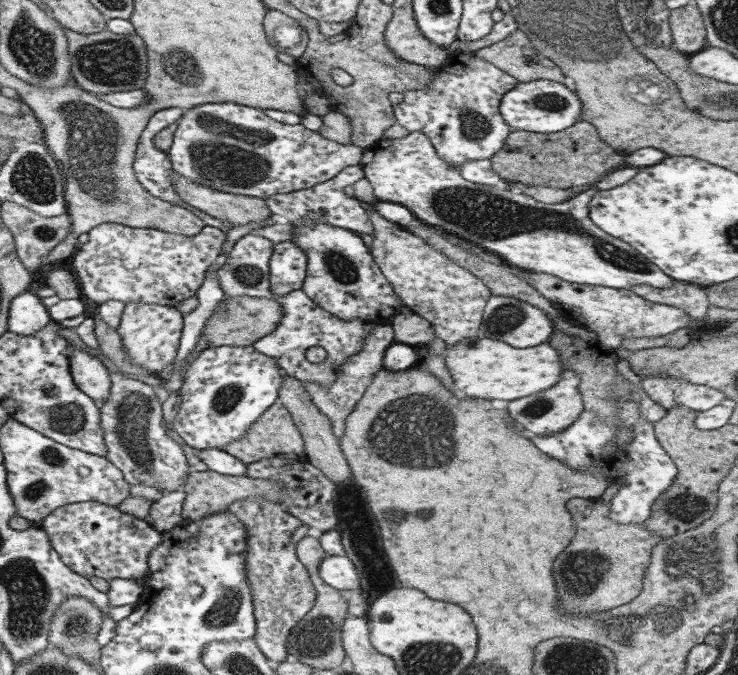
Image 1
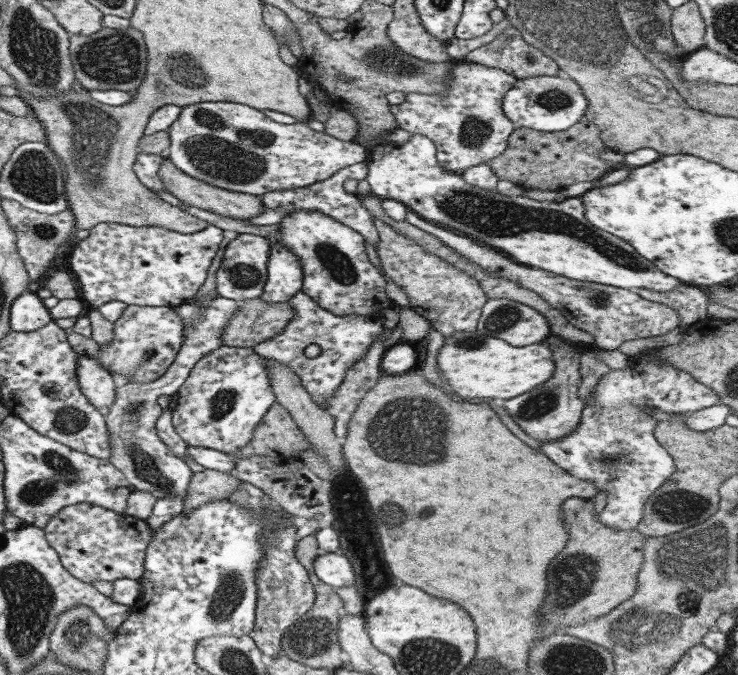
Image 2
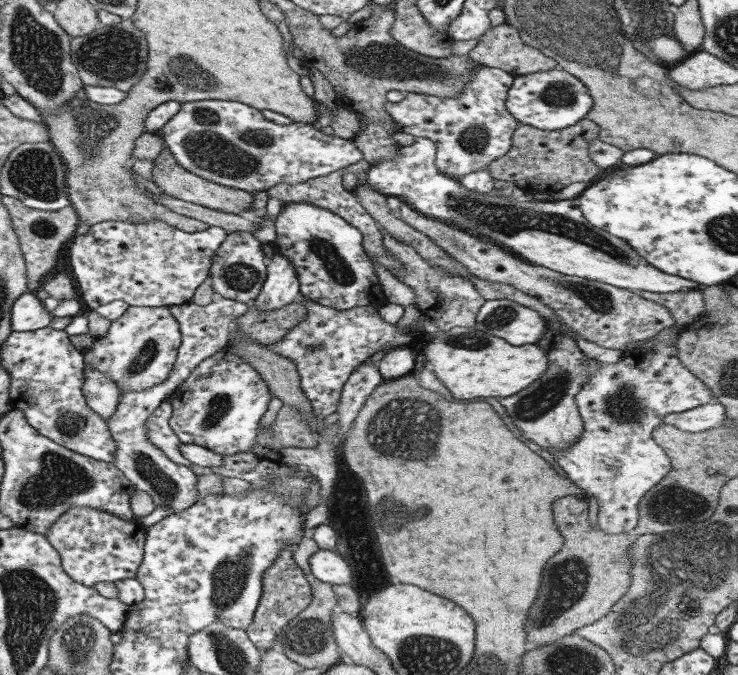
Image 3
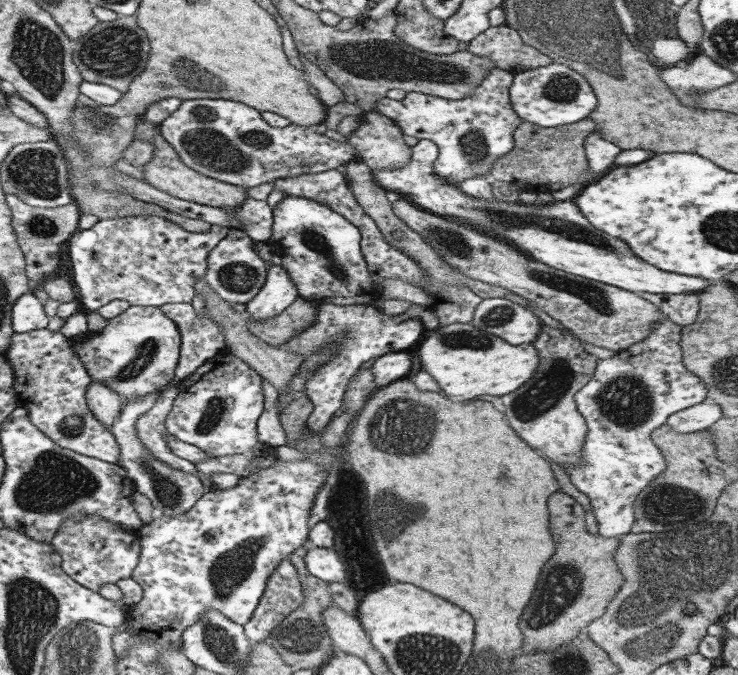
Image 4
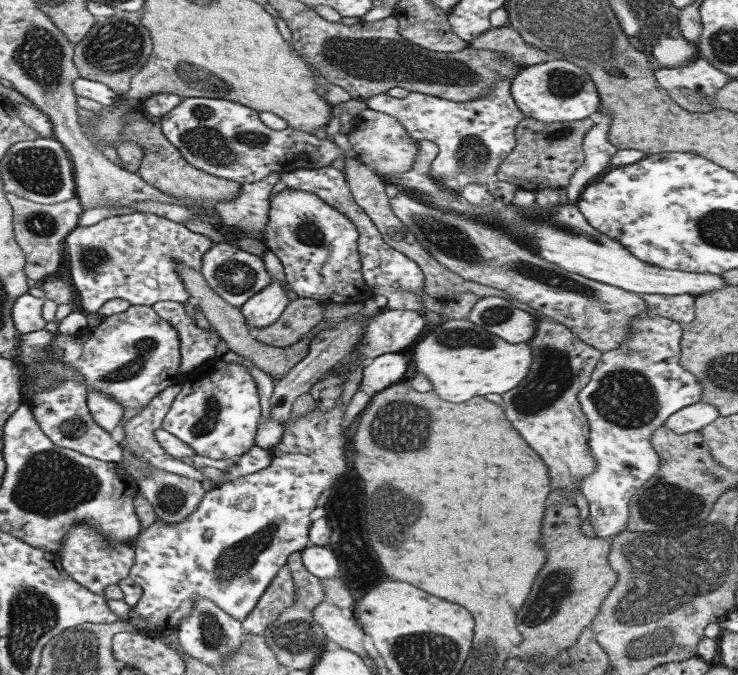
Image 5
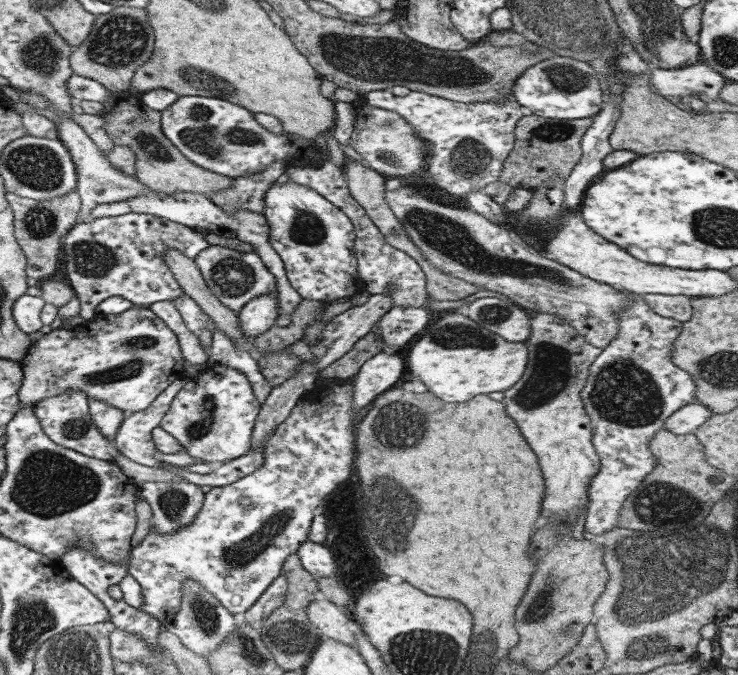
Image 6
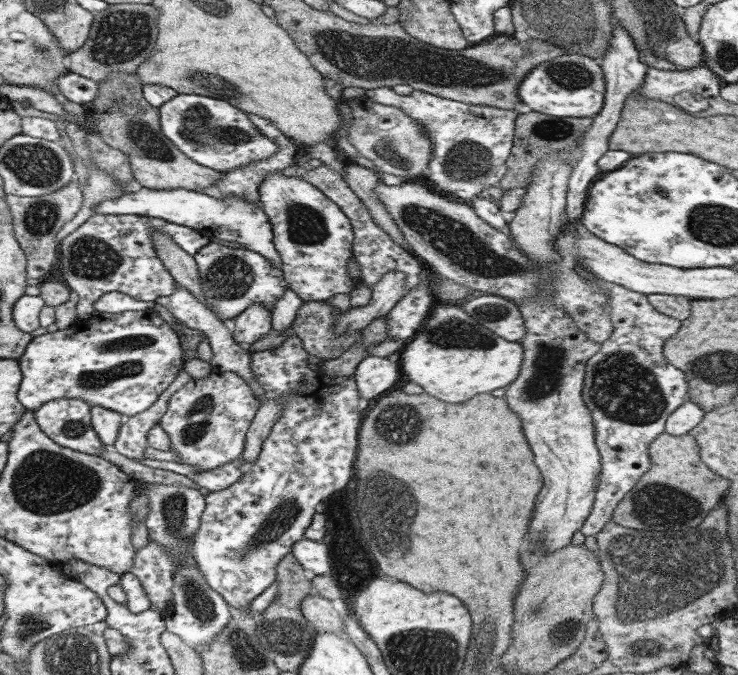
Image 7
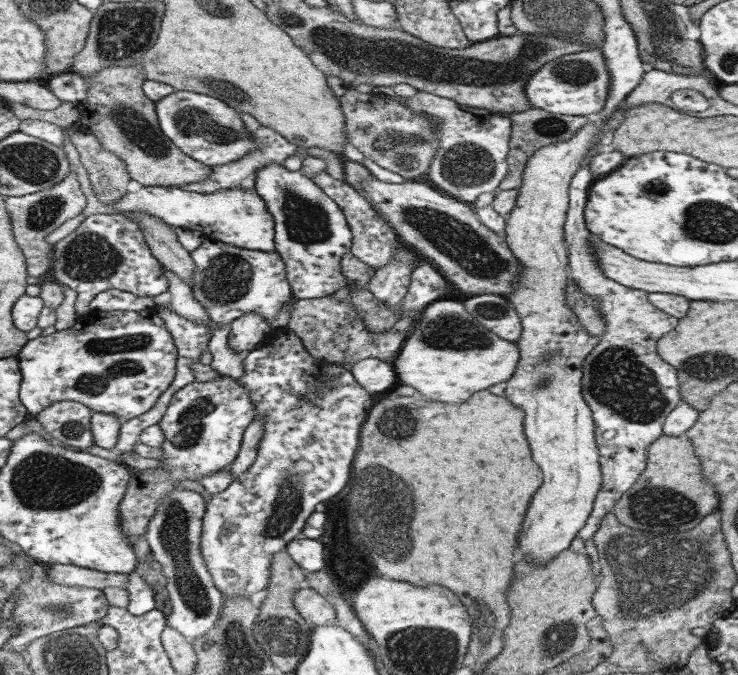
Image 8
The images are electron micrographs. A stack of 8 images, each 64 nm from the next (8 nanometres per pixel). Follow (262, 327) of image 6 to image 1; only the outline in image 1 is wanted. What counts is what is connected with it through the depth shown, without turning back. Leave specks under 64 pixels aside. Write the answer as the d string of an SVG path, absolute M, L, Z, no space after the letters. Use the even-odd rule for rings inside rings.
M292 241L276 243L269 263L270 289L276 295L286 295L302 289L308 267L304 249Z

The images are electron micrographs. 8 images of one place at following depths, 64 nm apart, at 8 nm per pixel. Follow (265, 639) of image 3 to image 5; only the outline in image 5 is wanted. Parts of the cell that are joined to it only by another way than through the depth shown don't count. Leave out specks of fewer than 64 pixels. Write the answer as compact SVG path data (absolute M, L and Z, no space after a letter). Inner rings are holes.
M286 565L280 568L270 586L258 600L254 610L241 622L243 630L248 634L260 636L286 608L296 602L294 577Z

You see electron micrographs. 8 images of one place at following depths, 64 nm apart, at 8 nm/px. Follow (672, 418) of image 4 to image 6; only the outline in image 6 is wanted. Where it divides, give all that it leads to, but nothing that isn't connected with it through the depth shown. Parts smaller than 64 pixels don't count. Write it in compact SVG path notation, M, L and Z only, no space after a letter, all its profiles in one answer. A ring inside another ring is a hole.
M692 402L673 412L666 419L663 428L677 435L692 433L697 428L700 428L712 414L713 412L706 405Z

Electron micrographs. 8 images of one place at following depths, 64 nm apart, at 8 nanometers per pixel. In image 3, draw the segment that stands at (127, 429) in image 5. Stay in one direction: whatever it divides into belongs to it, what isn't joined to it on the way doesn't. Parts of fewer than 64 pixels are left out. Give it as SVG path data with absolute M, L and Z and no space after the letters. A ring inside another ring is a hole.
M166 396L157 410L154 410L150 414L150 418L146 420L146 429L148 429L148 439L156 445L156 447L162 449L162 452L166 453L166 456L170 457L170 460L180 464L186 465L186 467L192 468L191 462L182 455L178 446L180 446L180 439L178 435L170 427L170 416L172 416L173 408L172 402L174 396Z

